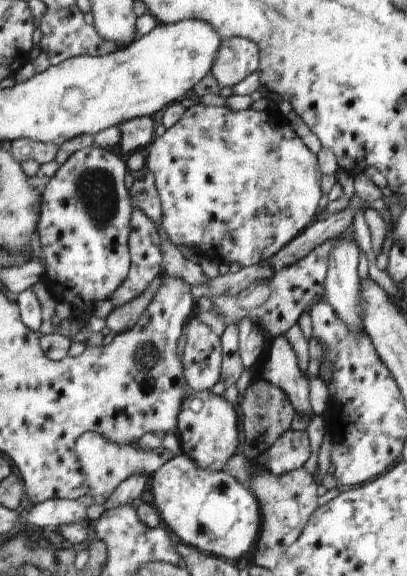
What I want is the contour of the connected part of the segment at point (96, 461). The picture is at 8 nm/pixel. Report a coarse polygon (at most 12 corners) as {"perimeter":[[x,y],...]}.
{"perimeter":[[97,432],[75,443],[92,503],[103,505],[135,474],[174,457]]}

